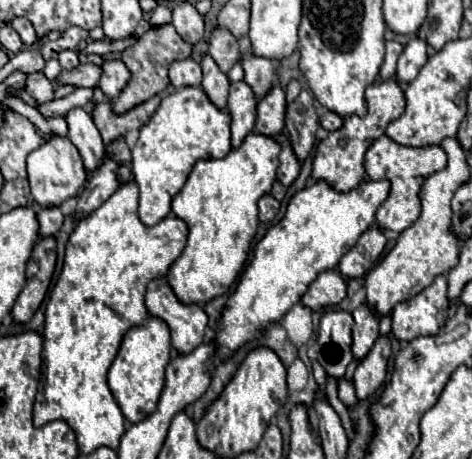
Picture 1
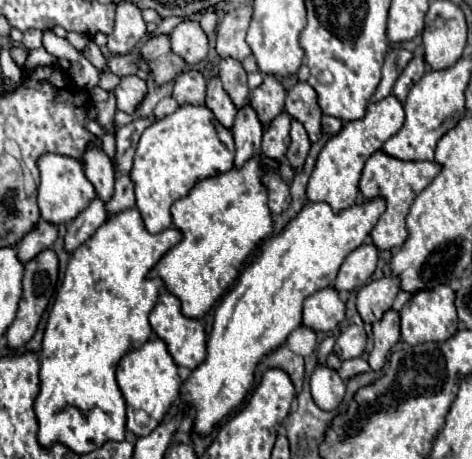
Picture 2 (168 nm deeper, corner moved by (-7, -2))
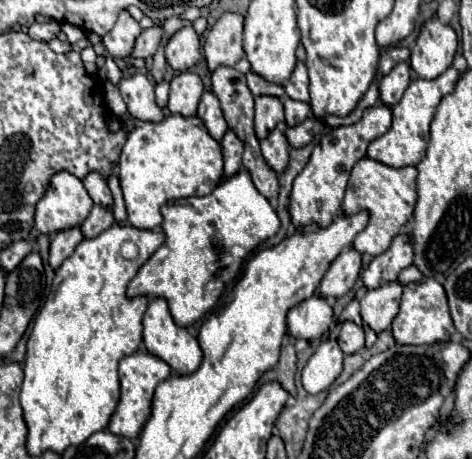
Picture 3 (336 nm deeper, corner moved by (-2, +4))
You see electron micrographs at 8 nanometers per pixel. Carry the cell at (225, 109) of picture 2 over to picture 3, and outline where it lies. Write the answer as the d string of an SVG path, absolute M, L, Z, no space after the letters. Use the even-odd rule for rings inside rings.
M205 92L201 102L199 102L199 110L197 110L197 118L203 120L205 128L209 130L209 134L215 140L221 140L223 134L227 132L227 122L223 120L223 112L219 108L219 100L215 100L213 92Z

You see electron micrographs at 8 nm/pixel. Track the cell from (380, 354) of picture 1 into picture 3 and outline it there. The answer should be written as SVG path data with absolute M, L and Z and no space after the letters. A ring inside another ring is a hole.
M399 280L369 290L361 298L361 316L365 324L369 324L375 332L387 330L391 326L391 320L399 312L401 292L403 292L403 284Z

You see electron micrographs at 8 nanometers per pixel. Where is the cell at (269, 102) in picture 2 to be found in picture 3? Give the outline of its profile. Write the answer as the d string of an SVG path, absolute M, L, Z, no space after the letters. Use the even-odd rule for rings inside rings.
M257 96L255 98L255 134L259 140L267 138L271 130L275 130L283 122L283 104L273 96Z

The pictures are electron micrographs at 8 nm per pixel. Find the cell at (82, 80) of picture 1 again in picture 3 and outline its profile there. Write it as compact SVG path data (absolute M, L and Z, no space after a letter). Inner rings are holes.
M151 26L147 30L143 30L135 42L135 50L133 50L133 58L151 58L157 48L159 42L163 38L163 26Z

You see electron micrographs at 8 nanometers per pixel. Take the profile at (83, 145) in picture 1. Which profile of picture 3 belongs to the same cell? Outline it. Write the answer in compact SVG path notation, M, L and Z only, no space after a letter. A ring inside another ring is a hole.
M97 172L89 174L89 176L83 180L83 184L85 184L87 194L91 196L91 200L93 200L97 206L103 206L103 208L113 210L113 196L111 196L111 190L109 190L107 182L105 182Z

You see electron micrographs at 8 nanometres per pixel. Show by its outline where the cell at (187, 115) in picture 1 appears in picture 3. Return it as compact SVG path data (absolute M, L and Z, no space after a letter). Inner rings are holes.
M167 114L163 122L137 124L121 150L119 182L125 198L127 220L139 230L155 230L161 226L159 208L177 198L207 196L215 190L223 174L223 154L205 124L197 118Z

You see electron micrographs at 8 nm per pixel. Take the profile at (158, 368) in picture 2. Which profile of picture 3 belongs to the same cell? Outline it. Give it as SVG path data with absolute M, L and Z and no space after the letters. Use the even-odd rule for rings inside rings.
M135 352L131 356L125 356L119 362L119 378L121 378L121 398L115 408L115 412L109 418L107 430L117 436L125 436L129 440L139 436L139 428L143 428L143 420L147 420L147 408L151 408L151 396L155 388L171 376L171 368L155 358L149 352Z

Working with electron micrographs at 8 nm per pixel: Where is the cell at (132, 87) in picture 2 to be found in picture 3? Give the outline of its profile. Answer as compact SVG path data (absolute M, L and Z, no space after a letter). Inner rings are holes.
M143 74L127 76L119 82L119 90L133 118L143 122L159 122L165 118L163 108L159 108L155 102L153 84L147 80L147 76Z

